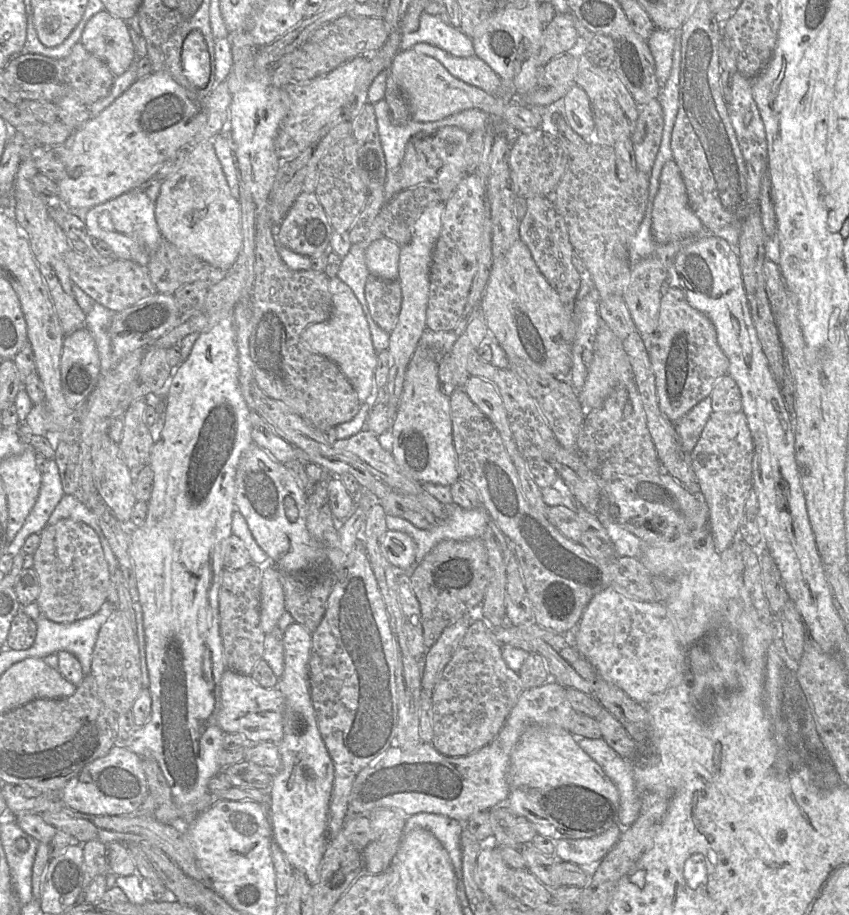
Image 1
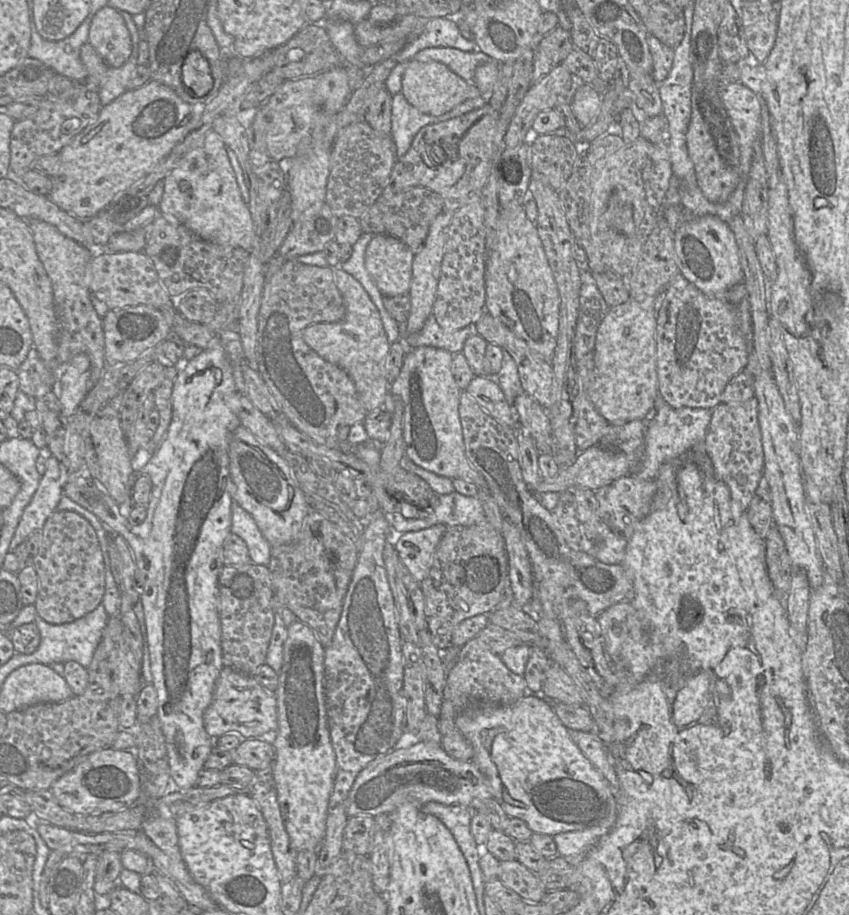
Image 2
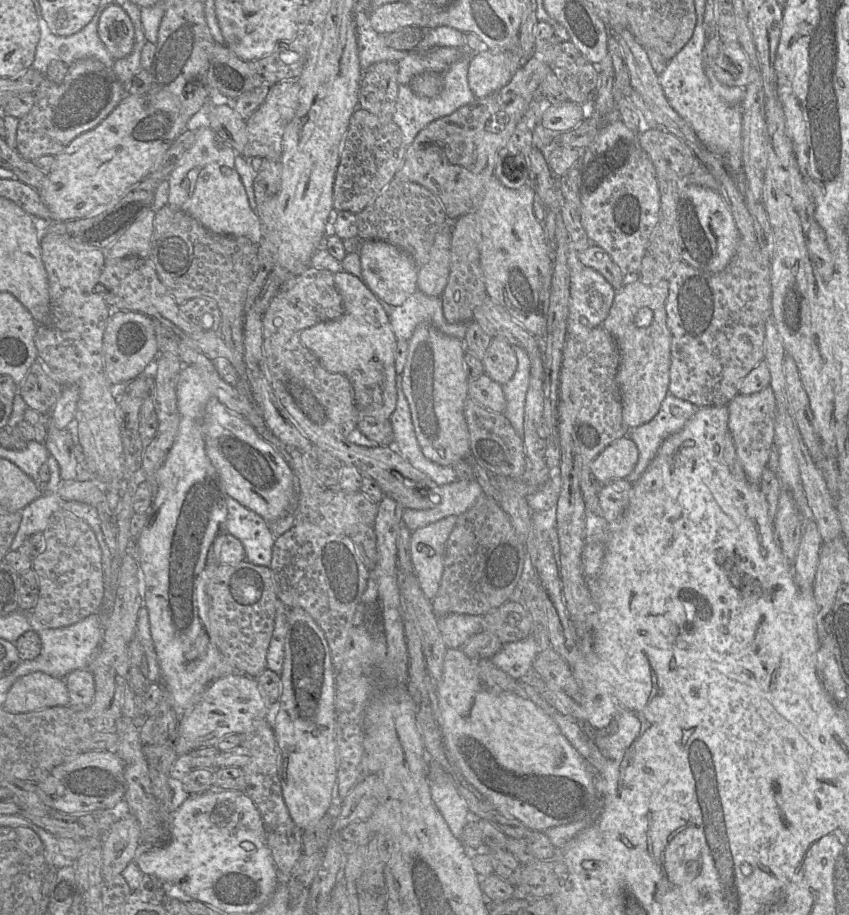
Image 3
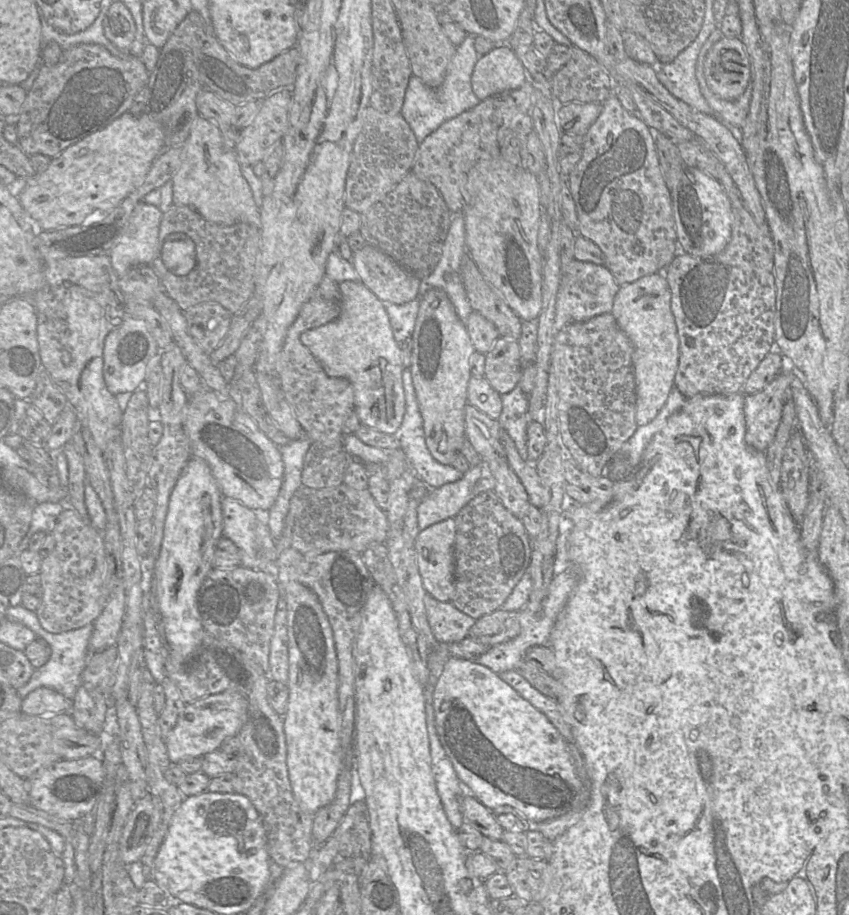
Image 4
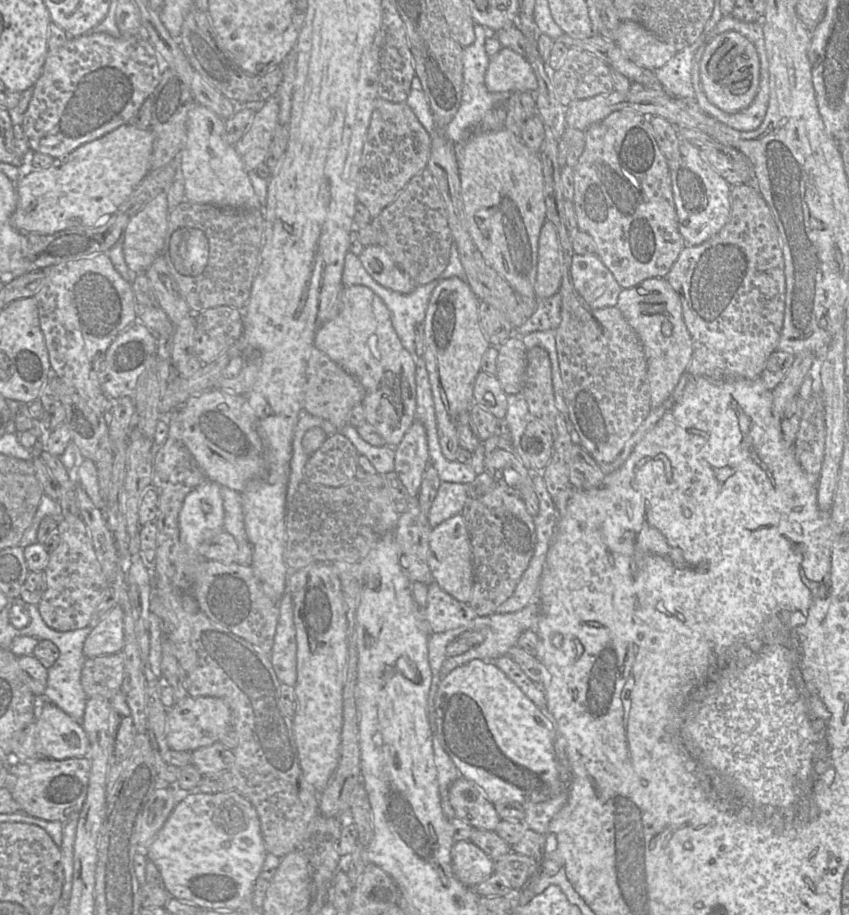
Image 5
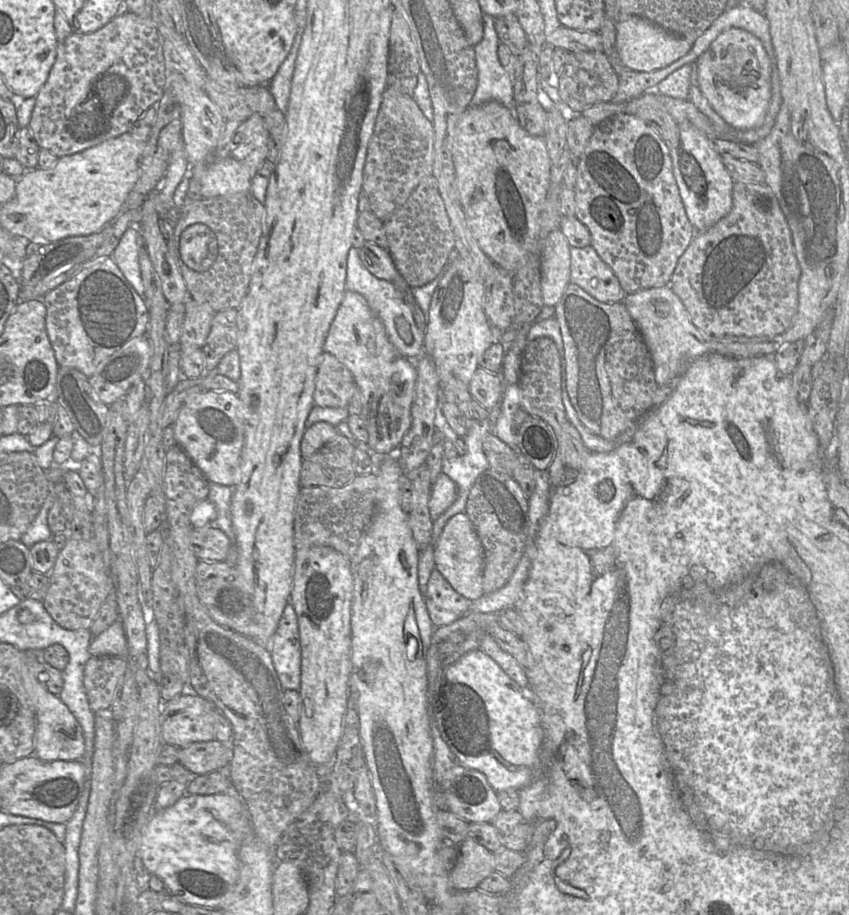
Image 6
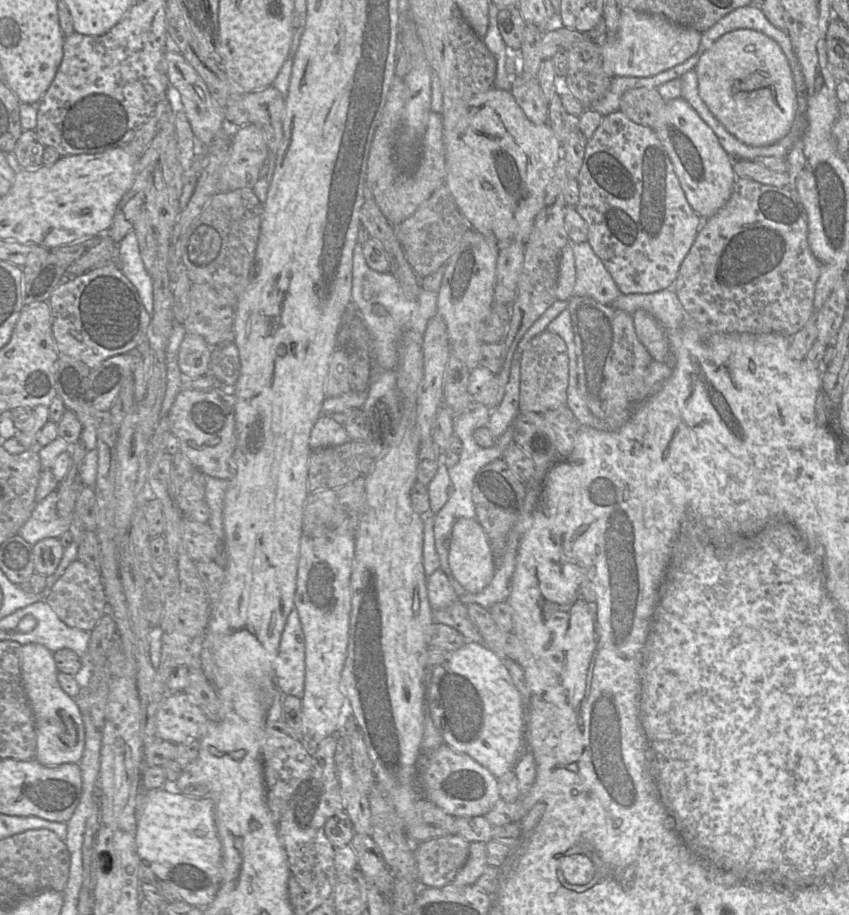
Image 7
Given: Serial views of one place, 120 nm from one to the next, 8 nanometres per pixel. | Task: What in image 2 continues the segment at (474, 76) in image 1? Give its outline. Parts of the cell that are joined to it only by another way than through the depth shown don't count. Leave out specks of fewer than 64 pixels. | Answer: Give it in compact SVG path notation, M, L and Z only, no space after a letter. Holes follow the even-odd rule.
M430 47L420 50L413 59L423 62L437 61L467 82L474 82L478 66L496 61L483 52L465 52L451 47Z

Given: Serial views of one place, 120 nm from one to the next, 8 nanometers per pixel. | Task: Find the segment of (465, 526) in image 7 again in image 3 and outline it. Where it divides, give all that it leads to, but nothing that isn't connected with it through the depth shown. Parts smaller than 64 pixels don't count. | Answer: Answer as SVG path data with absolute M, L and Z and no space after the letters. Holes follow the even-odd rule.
M447 516L411 534L411 562L421 590L429 600L439 589L446 542L456 522L457 516Z

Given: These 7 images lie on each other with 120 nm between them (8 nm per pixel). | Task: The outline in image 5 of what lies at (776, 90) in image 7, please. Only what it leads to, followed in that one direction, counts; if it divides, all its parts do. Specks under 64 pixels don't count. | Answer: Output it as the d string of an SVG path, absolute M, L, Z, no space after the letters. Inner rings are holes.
M738 32L722 33L706 43L700 63L700 79L707 99L728 114L748 108L755 99L760 81L760 61L755 46Z

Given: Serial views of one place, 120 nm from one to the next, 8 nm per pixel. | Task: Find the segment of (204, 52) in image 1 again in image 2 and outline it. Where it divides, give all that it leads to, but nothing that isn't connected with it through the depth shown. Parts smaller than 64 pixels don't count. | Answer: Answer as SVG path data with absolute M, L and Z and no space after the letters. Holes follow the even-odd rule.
M191 51L182 65L182 80L197 97L205 96L213 87L213 77L207 59L199 51Z

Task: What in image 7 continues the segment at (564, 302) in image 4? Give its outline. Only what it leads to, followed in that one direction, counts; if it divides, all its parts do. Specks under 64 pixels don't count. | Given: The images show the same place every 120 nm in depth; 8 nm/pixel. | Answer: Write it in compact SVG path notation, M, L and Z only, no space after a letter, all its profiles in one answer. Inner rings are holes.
M587 241L571 246L576 272L572 296L590 297L610 305L621 295L611 274Z

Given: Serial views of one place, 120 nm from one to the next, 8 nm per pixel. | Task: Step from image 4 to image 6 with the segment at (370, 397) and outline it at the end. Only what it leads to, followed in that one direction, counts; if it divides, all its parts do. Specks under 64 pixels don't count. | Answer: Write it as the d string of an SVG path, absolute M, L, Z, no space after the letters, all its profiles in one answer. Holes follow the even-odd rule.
M347 290L327 333L323 351L336 357L348 368L361 392L360 416L368 431L368 446L378 453L395 453L411 425L411 407L417 378L415 360L409 360L397 352L387 337L382 321L371 310L366 299L357 292Z

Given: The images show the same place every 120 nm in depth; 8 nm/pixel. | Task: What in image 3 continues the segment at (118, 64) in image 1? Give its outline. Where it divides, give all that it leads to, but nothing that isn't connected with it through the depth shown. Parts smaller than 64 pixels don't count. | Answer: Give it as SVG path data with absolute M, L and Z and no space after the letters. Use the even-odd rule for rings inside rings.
M117 4L108 5L98 21L97 33L114 60L126 57L133 48L134 28L127 13Z

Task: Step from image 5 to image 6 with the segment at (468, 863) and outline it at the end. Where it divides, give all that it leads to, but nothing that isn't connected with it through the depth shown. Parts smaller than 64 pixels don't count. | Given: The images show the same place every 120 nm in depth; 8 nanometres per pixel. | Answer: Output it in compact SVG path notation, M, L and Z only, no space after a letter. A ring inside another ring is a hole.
M473 839L463 840L458 847L458 858L449 873L451 885L455 890L478 889L479 884L495 871L493 853Z

